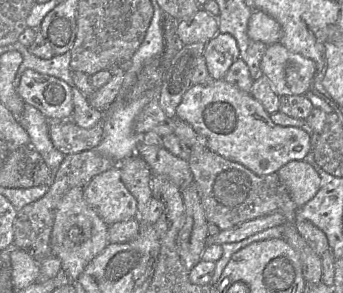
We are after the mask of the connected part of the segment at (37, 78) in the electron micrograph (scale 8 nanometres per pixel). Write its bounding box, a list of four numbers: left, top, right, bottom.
[17,69,72,121]

